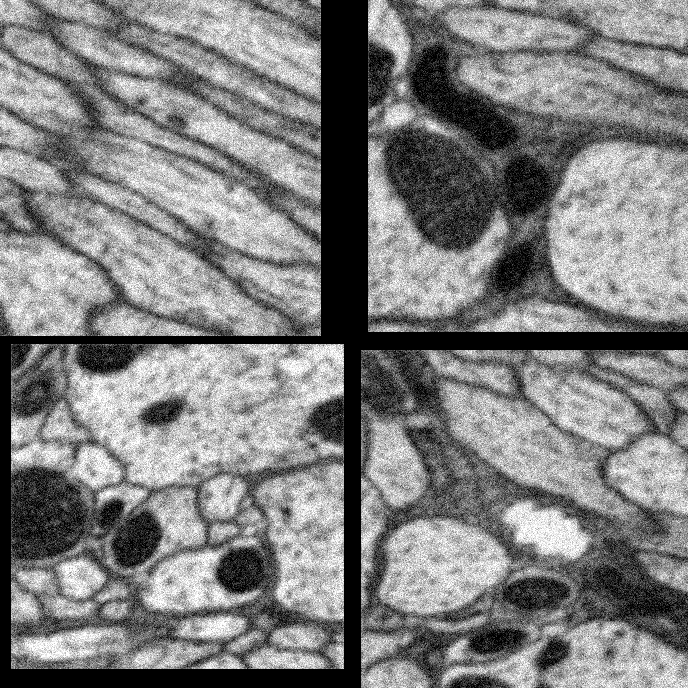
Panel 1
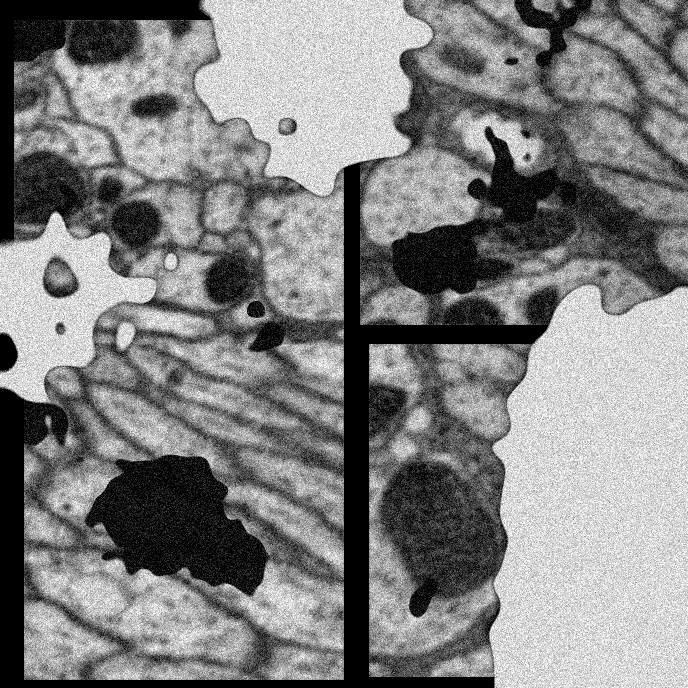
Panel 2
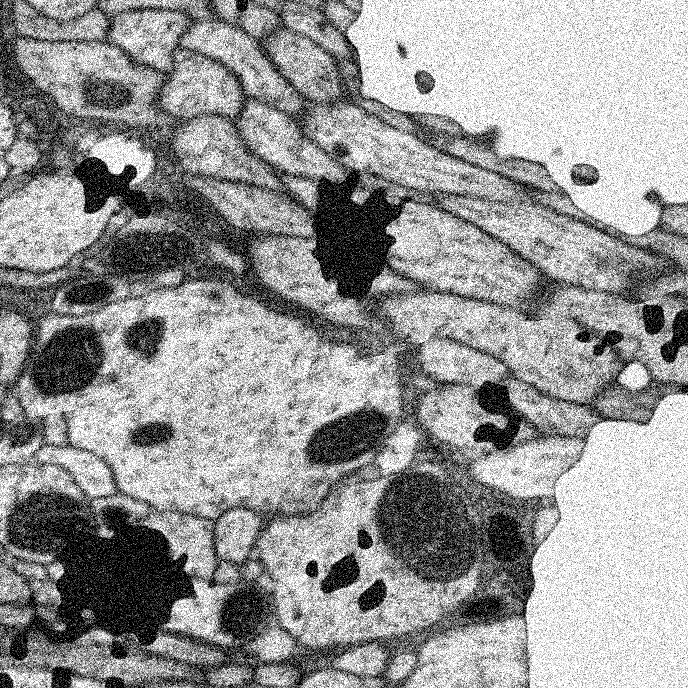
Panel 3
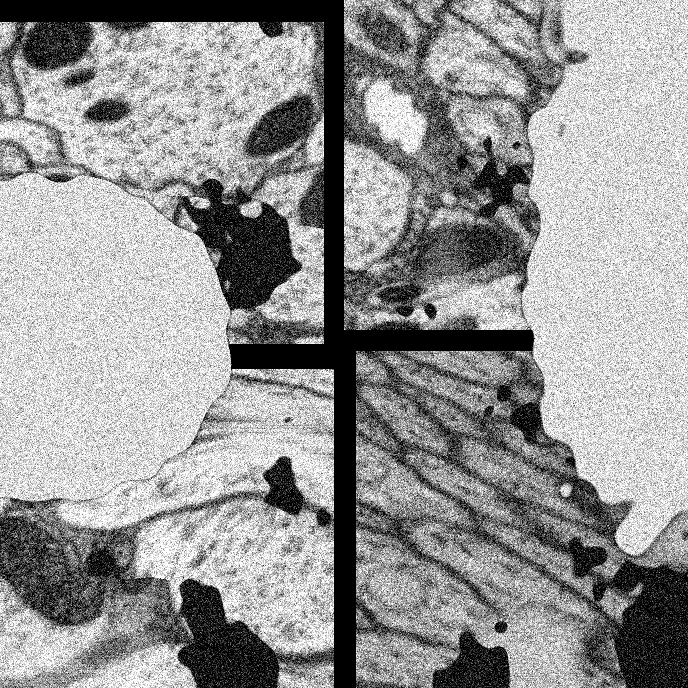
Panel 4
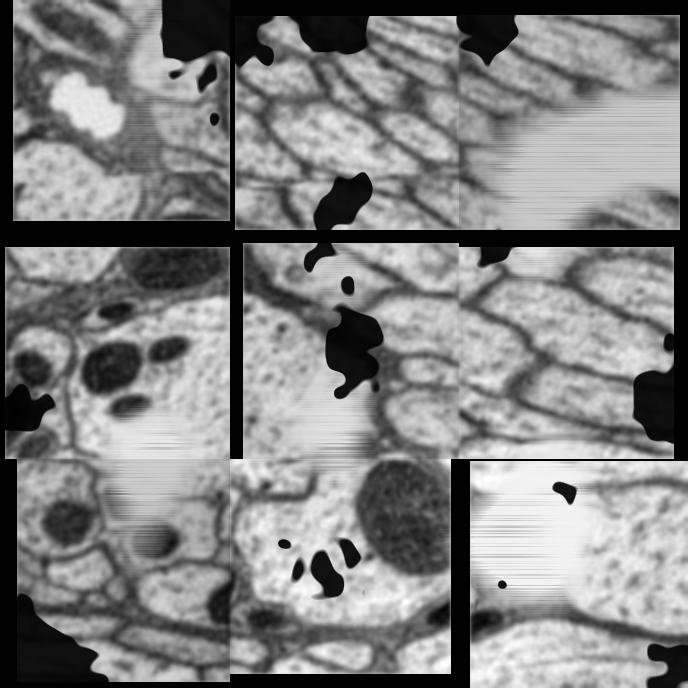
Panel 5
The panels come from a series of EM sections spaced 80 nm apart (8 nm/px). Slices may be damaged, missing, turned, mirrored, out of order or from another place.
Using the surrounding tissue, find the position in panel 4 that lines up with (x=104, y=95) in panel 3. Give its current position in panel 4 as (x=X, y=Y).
(x=388, y=39)

